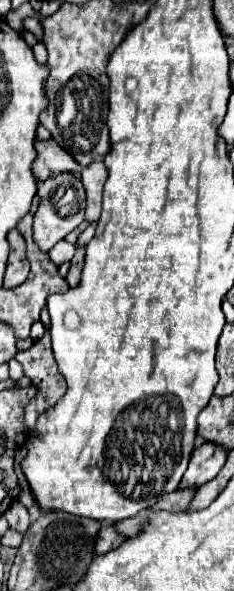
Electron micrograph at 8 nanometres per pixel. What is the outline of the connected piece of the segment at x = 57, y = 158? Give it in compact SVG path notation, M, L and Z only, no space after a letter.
M55 140L49 142L35 142L37 148L37 160L33 164L33 174L37 180L47 180L49 176L55 176L57 172L81 172L81 166L77 160L63 150Z

